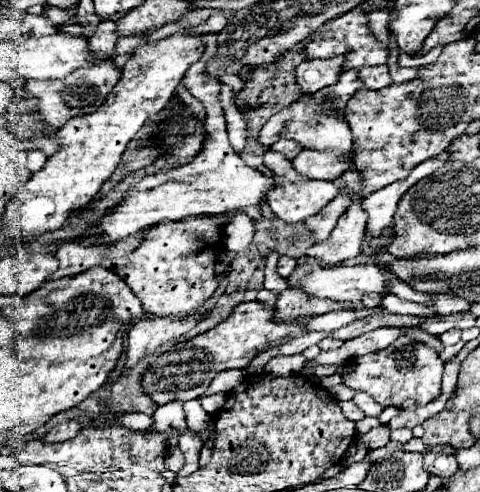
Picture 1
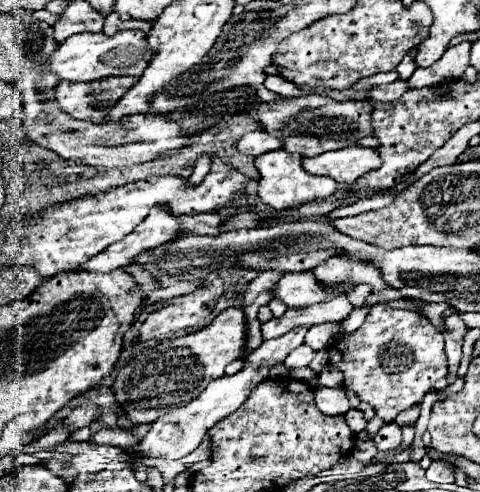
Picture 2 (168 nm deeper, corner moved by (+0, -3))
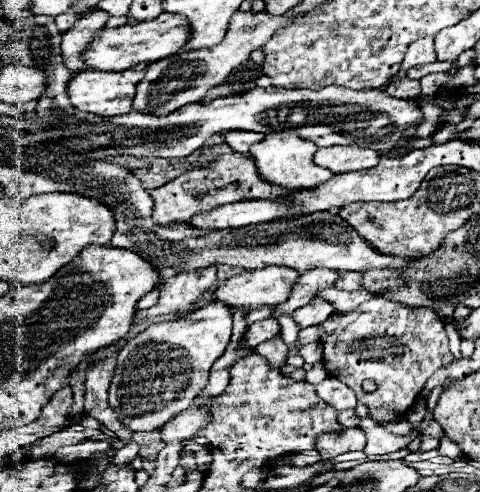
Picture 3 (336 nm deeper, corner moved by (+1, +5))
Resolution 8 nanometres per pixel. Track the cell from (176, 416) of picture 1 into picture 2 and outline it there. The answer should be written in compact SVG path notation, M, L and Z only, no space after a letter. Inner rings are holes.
M294 328L294 330L286 332L280 338L264 340L254 352L250 352L246 356L244 368L238 374L222 376L222 378L210 382L208 388L198 398L194 398L192 402L188 402L184 406L178 406L178 408L170 410L168 414L160 416L150 426L148 434L142 438L142 442L138 446L140 452L146 454L146 456L158 456L158 458L164 458L164 460L178 460L178 458L190 454L202 442L202 436L208 428L212 428L224 416L232 414L248 398L252 388L270 376L270 368L276 366L276 364L282 364L284 358L304 342L306 332L308 332L308 328Z

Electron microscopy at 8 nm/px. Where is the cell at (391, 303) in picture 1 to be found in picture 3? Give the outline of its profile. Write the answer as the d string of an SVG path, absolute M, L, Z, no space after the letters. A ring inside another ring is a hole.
M267 318L267 320L261 320L261 322L255 322L251 324L247 330L245 330L245 336L243 336L243 342L241 346L245 348L257 348L261 342L269 340L269 338L275 338L279 334L279 322L275 318Z

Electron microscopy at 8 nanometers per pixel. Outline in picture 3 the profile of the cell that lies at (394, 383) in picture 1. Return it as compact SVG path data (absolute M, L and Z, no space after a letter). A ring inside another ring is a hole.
M375 296L345 314L329 316L329 320L319 324L319 328L323 330L321 346L323 346L325 372L347 384L357 394L357 400L369 408L369 416L375 422L393 422L405 416L411 410L411 406L417 402L427 378L437 368L453 362L453 354L449 352L445 322L431 308L407 308L403 304L385 300L383 296ZM365 380L377 382L377 390L373 394L363 392L361 384Z

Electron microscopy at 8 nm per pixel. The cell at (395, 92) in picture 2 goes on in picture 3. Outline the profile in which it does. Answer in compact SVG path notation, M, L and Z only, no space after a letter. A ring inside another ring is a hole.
M403 78L399 82L391 82L385 86L385 92L389 92L389 96L393 98L417 98L421 88L419 88L419 82L417 80L411 80L411 78Z

